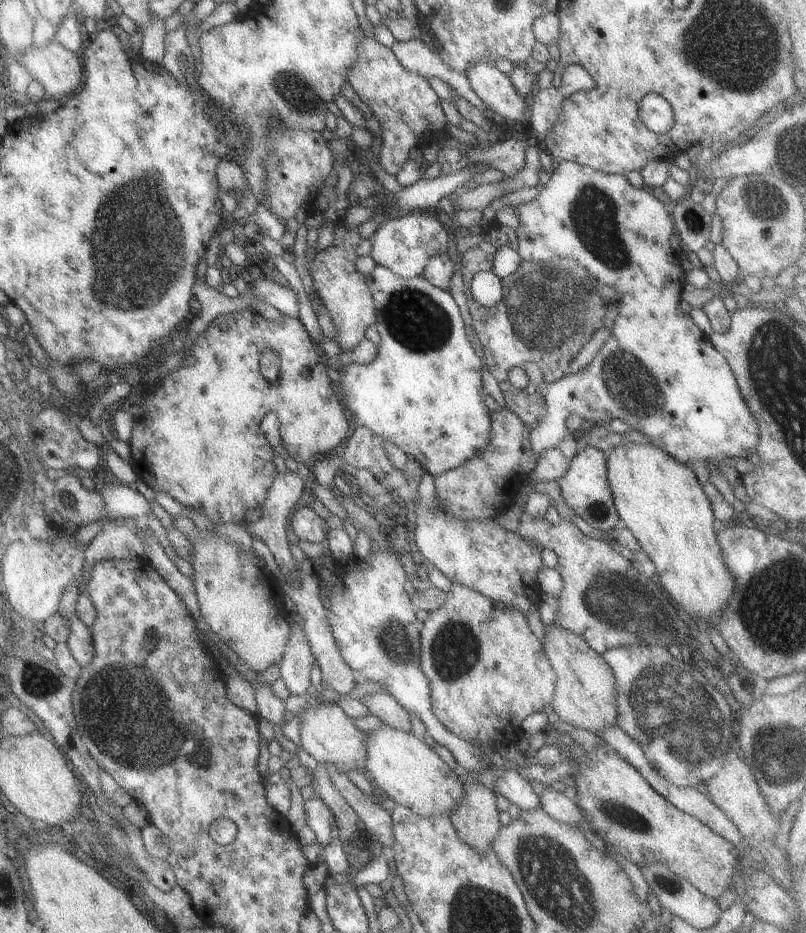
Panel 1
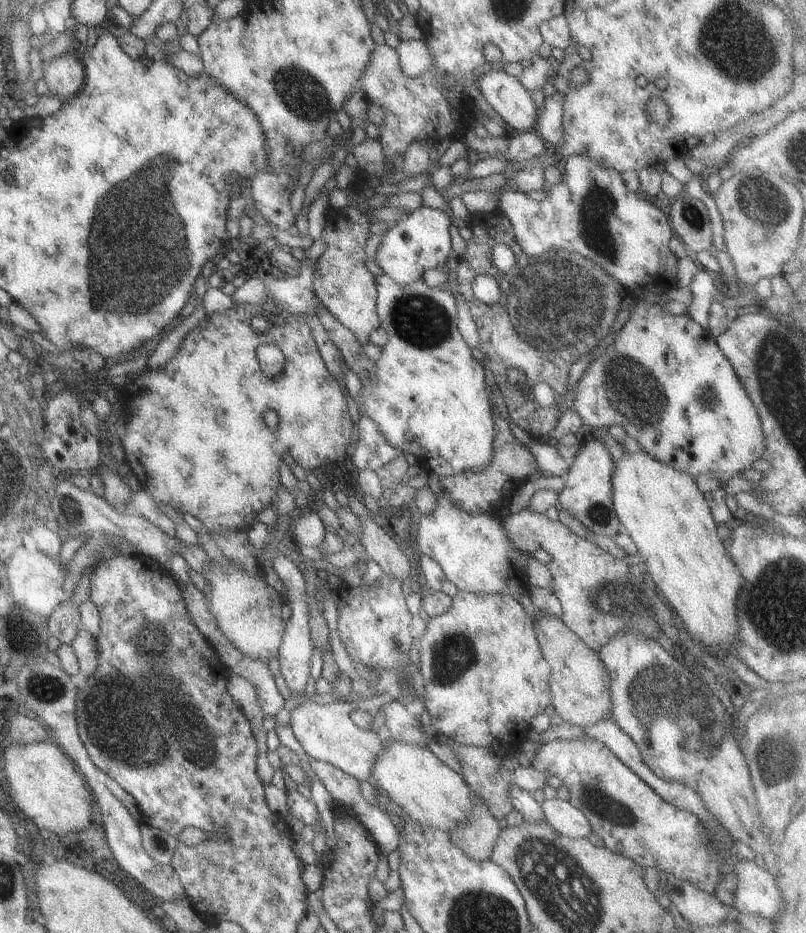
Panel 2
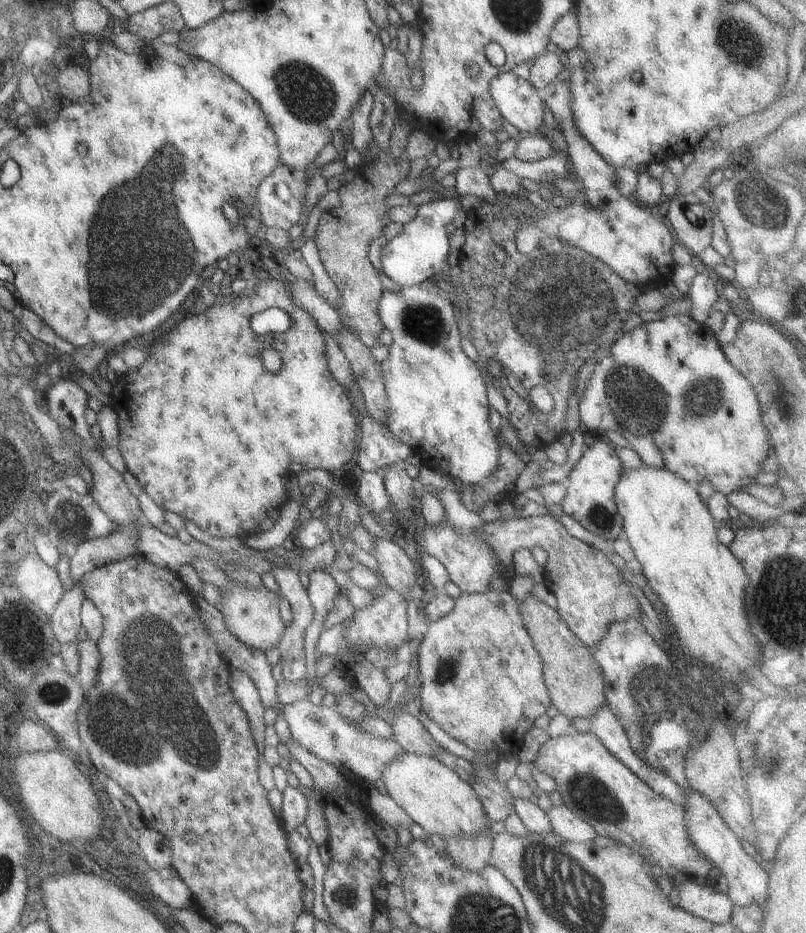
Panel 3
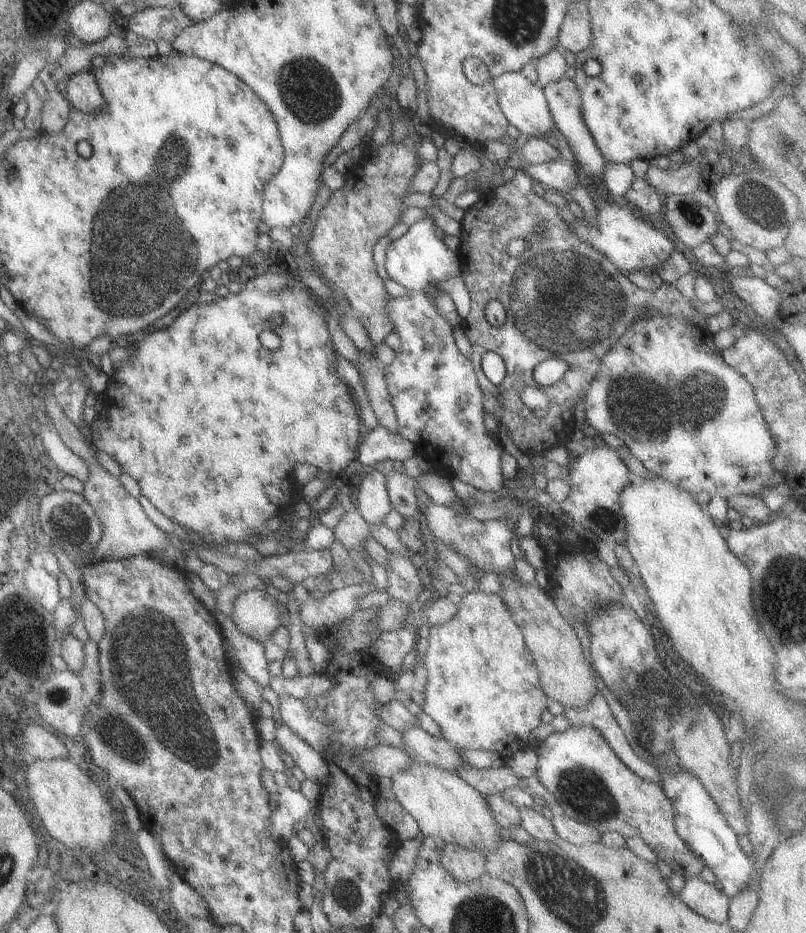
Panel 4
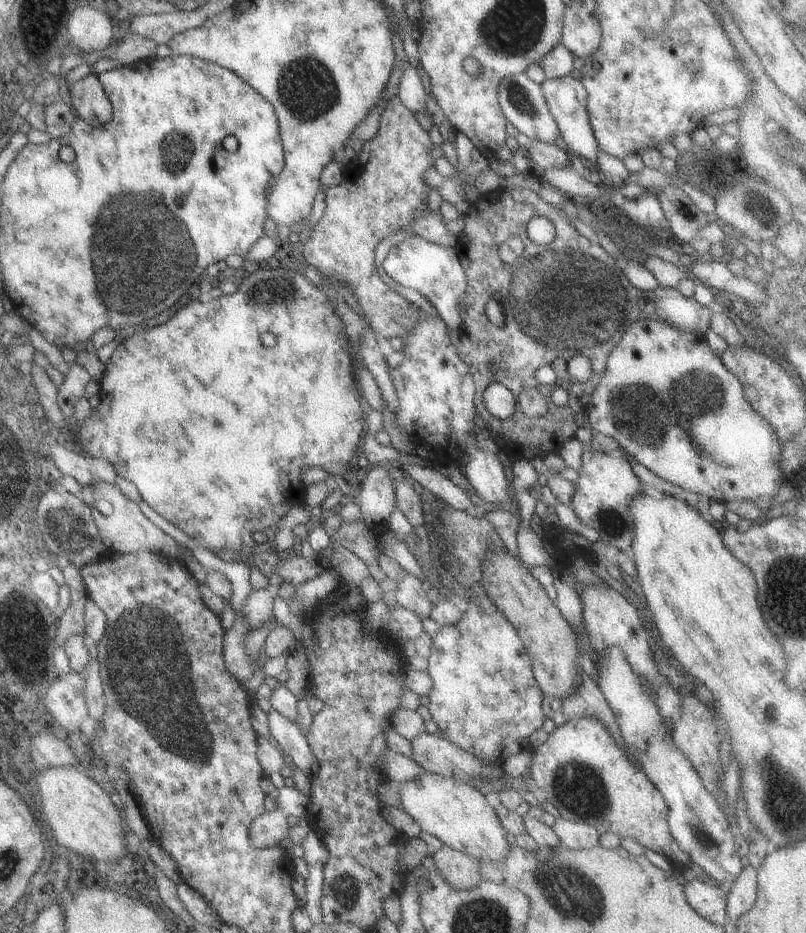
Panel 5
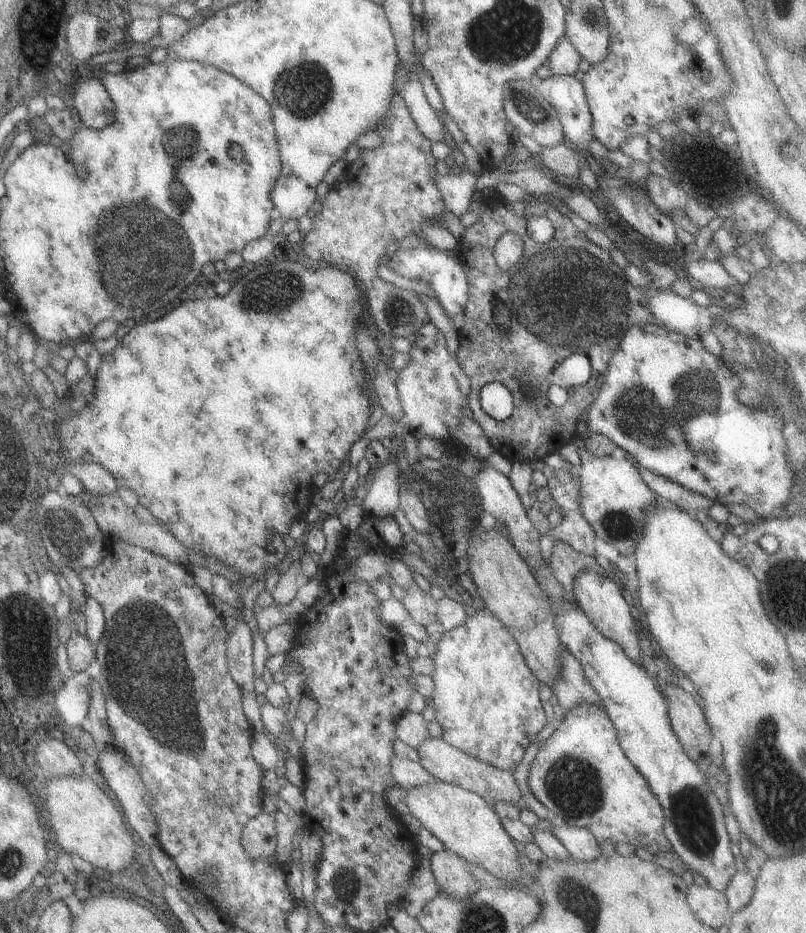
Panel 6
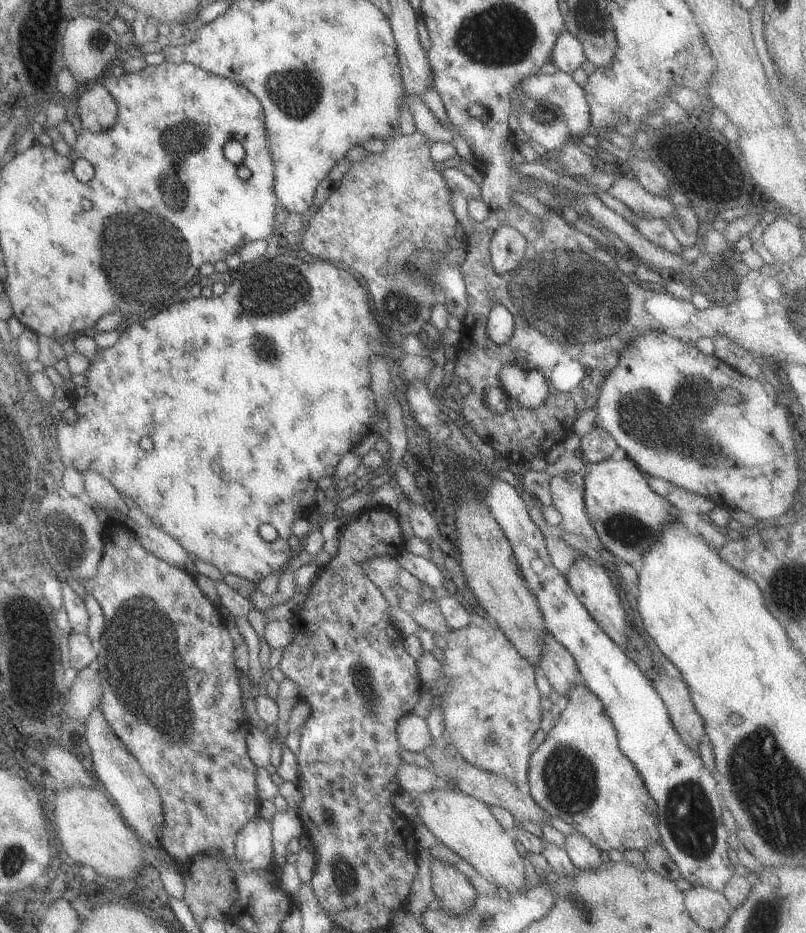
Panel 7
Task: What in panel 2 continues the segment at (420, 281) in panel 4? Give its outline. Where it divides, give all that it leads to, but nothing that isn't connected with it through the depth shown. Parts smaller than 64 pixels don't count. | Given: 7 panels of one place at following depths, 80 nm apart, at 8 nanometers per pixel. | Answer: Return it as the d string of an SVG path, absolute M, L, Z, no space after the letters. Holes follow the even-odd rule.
M420 205L398 222L389 224L388 230L379 236L381 242L375 252L374 262L398 285L419 281L426 270L444 266L451 256L447 232L449 215L449 212Z

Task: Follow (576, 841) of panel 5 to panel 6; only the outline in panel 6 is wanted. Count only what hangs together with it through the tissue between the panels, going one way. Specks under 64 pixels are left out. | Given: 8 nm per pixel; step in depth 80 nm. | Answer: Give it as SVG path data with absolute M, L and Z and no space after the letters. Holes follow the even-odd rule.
M571 825L555 827L553 836L565 847L568 856L578 861L595 860L600 854L593 835L584 828Z

